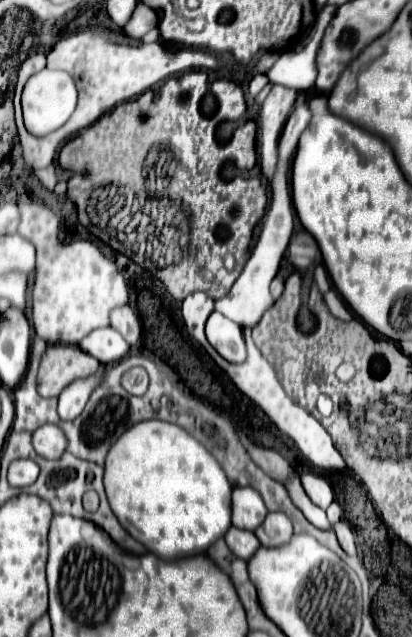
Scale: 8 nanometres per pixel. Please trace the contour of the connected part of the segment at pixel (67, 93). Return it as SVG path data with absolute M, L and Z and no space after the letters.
M42 69L40 73L32 75L22 93L22 109L24 109L24 123L32 135L48 135L62 127L76 109L76 83L66 71L56 69Z

